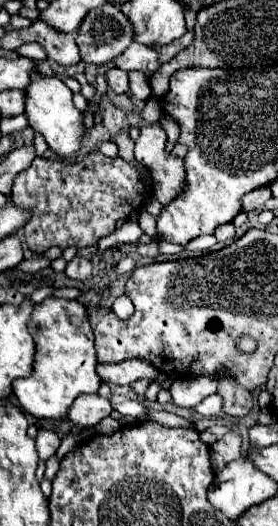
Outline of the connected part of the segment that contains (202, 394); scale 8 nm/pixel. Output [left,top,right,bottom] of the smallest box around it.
[169,379,217,409]

